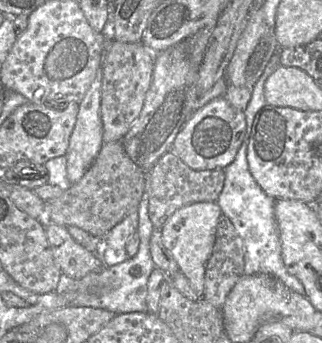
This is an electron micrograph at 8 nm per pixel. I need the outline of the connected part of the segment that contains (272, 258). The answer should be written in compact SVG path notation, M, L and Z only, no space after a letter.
M249 138L243 140L234 161L224 168L225 182L217 199L222 214L233 223L244 243L245 275L270 274L280 279L288 288L305 296L303 284L291 275L283 262L278 226L274 214L275 199L268 196L253 178L247 160Z

